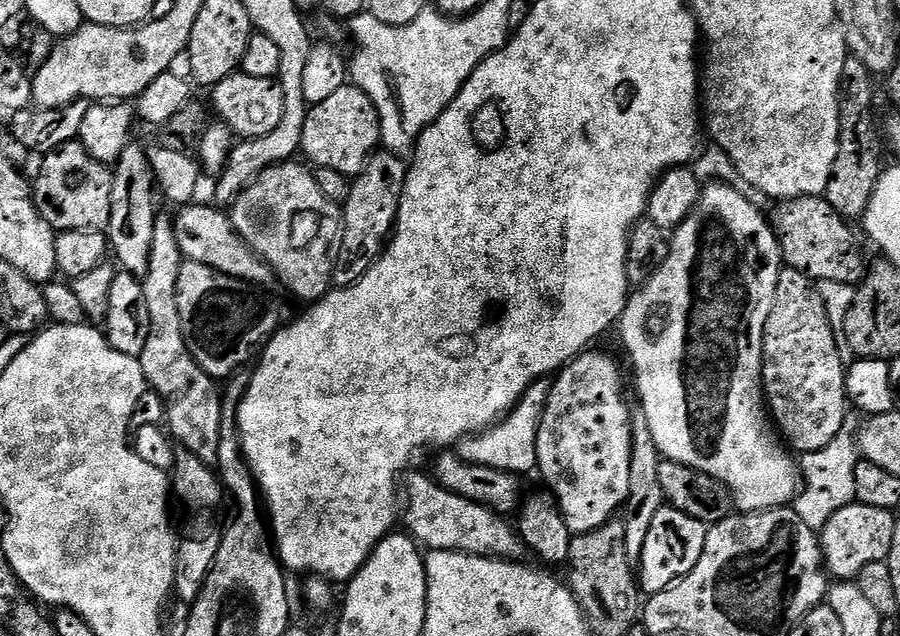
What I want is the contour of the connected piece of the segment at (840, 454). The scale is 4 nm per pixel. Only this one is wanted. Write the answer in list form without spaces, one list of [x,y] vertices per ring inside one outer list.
[[[849,416],[844,420],[843,428],[838,438],[834,438],[830,446],[816,452],[805,453],[800,460],[800,469],[804,489],[794,501],[796,513],[806,526],[819,532],[824,528],[840,509],[856,500],[854,490],[854,470],[860,461],[859,445],[857,440],[858,422],[855,417]]]

